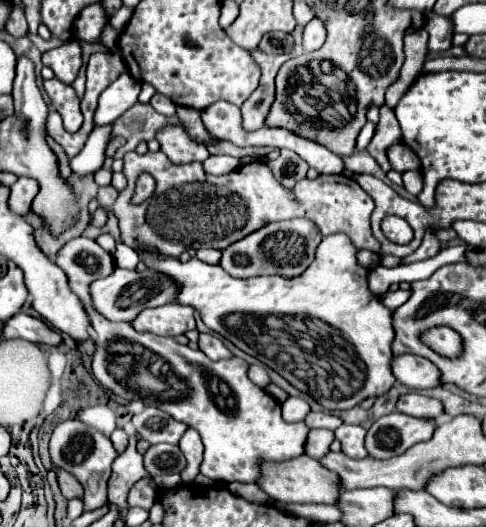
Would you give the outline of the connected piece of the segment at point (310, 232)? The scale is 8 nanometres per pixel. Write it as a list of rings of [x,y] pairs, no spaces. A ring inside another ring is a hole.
[[[289,219],[277,221],[261,227],[259,231],[231,243],[221,257],[221,267],[231,277],[257,277],[257,275],[281,275],[281,277],[297,277],[301,275],[313,261],[315,249],[321,243],[323,235],[309,219]]]

